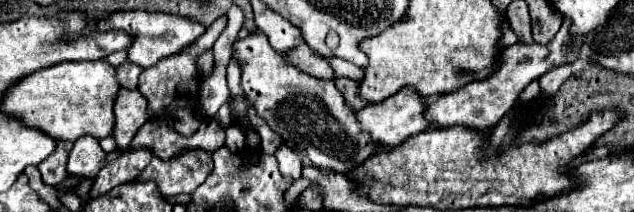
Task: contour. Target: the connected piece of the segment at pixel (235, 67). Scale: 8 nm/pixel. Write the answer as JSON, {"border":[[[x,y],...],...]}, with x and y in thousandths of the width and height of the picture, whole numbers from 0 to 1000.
{"border":[[[368,274],[363,278],[358,349],[356,349],[358,396],[364,429],[364,458],[372,462],[379,458],[386,467],[386,443],[380,415],[380,321],[374,288]]]}

